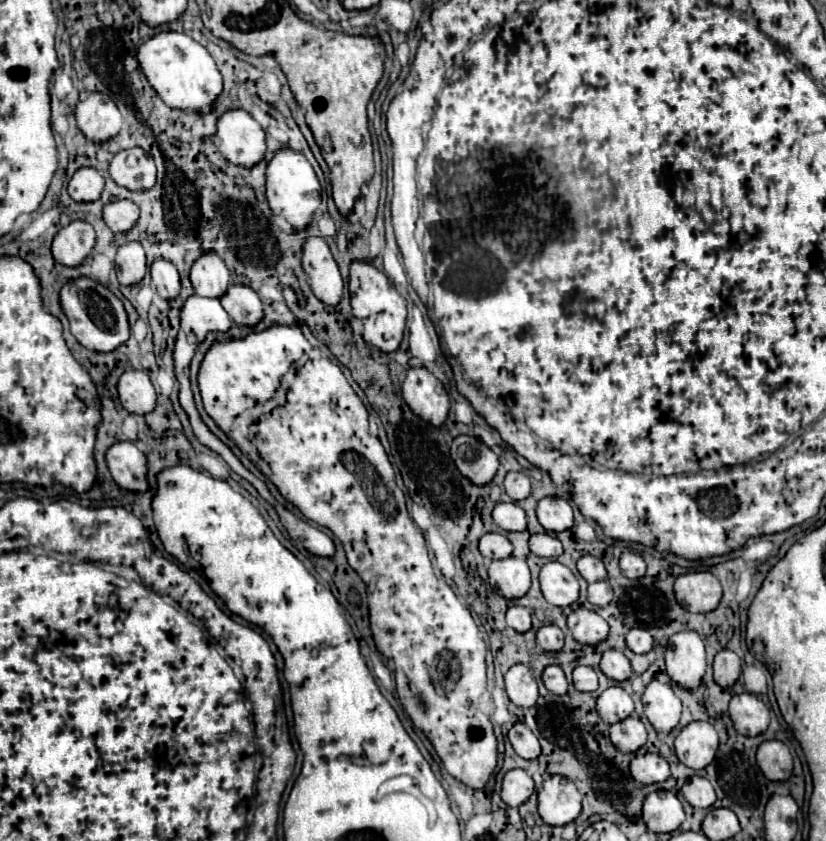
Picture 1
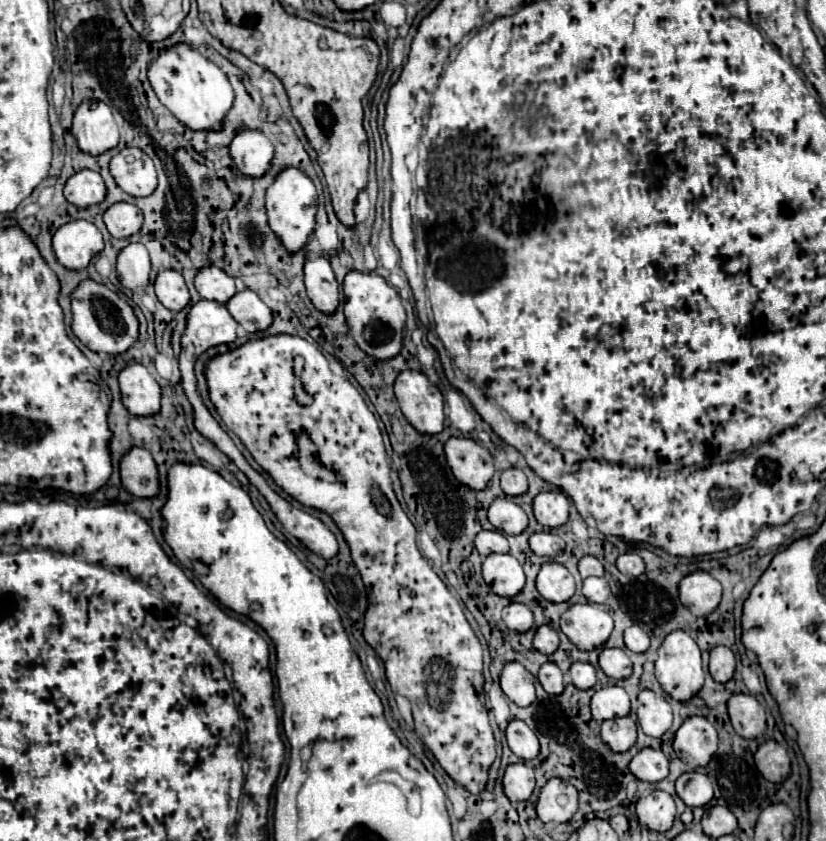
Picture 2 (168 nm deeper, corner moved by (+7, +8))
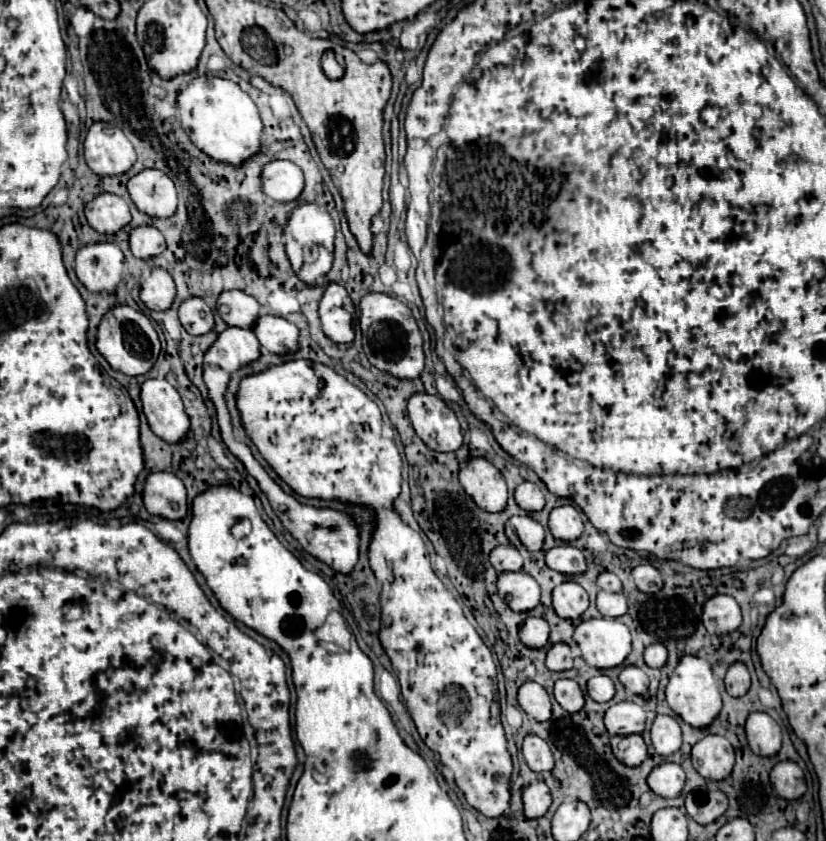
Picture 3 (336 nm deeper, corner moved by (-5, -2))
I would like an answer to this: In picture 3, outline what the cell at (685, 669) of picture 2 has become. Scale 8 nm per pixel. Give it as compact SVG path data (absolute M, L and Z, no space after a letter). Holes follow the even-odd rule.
M685 655L681 663L677 665L677 669L669 675L667 703L687 725L697 727L697 729L709 727L721 711L721 695L719 695L715 677L711 673L711 665L705 659Z

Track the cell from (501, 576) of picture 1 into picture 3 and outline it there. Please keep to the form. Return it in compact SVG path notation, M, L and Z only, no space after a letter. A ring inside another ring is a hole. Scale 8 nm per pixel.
M505 571L499 575L497 581L501 599L513 611L531 611L539 605L539 585L537 581L527 575L525 571Z

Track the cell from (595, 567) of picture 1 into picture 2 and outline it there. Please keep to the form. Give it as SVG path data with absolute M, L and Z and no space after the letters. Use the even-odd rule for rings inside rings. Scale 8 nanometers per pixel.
M585 555L581 561L579 561L579 573L581 577L589 577L589 575L595 575L595 577L603 577L603 565L599 559L591 557L591 555Z

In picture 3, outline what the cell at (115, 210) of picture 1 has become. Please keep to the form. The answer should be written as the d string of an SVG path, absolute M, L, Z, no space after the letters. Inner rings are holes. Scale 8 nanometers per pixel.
M137 227L137 229L133 229L129 245L131 245L131 251L137 259L149 259L149 257L161 255L167 249L165 237L155 227Z

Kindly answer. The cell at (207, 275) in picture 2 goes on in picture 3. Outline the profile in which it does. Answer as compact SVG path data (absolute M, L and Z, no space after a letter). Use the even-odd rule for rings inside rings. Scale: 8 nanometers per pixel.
M225 291L219 295L217 311L231 327L251 329L259 319L259 303L243 291Z

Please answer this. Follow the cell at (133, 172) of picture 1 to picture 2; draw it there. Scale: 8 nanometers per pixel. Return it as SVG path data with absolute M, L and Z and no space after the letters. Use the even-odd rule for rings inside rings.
M125 147L113 155L109 171L115 183L133 197L145 197L157 187L155 165L151 157L137 147Z

